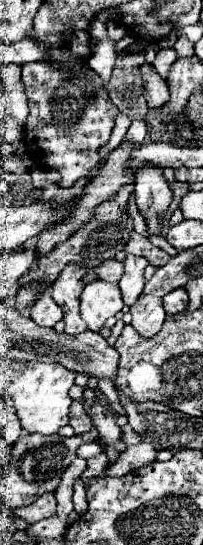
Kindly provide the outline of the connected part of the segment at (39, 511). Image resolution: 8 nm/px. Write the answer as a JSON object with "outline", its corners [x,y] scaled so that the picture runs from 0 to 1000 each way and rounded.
{"outline":[[[227,903],[197,914],[177,914],[148,928],[118,928],[118,932],[79,936],[79,947],[118,950],[148,961],[167,961],[187,954],[217,954],[217,950],[246,950],[266,943],[276,943],[276,914],[266,914],[256,903]]]}

